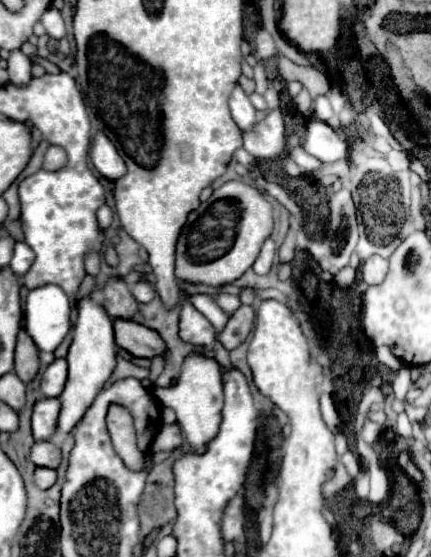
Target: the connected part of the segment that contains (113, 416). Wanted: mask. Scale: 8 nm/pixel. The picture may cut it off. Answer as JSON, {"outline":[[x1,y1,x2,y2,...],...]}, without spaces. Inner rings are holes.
{"outline":[[112,404,107,414,107,428,111,434,113,448,121,456,125,466,131,470,141,470,143,452,135,444,135,428,129,412,120,405]]}

